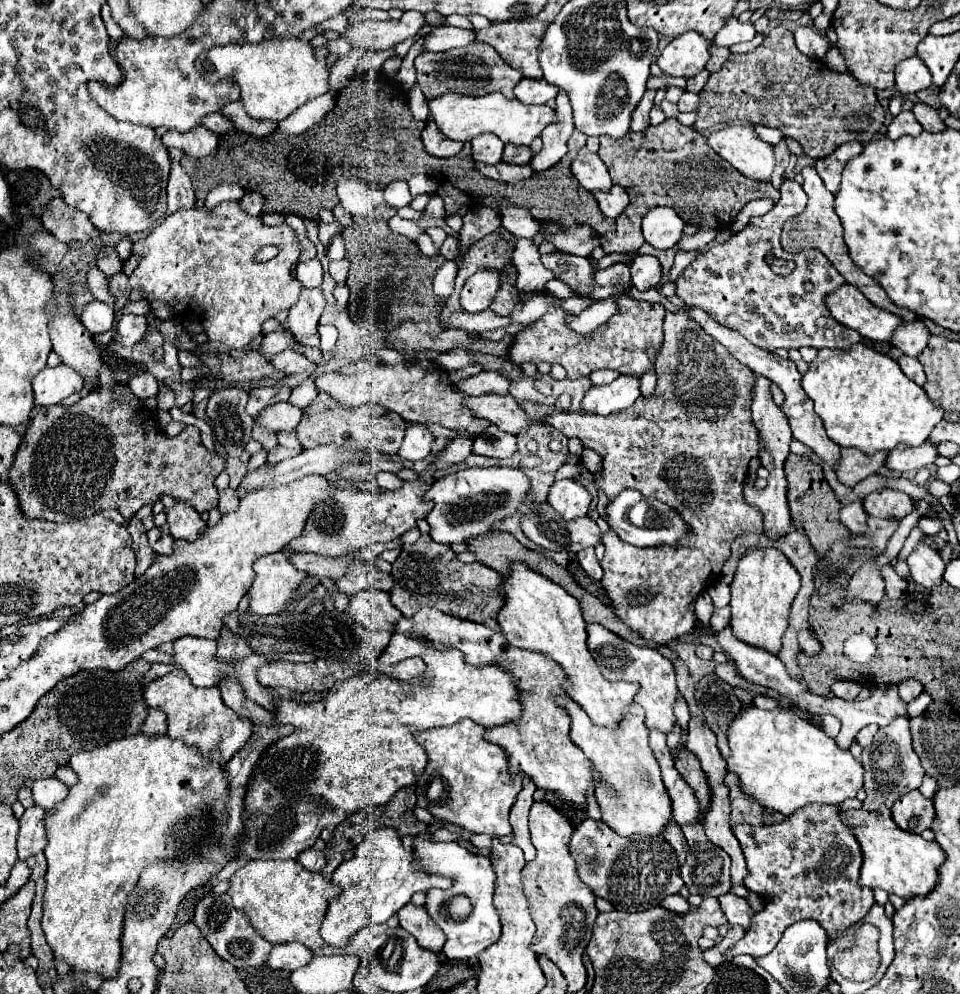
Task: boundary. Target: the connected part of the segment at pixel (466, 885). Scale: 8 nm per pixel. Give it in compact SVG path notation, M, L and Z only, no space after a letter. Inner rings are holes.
M429 832L415 836L413 854L415 854L415 858L413 858L415 868L425 870L427 874L441 874L441 876L447 876L453 880L453 886L449 890L429 890L427 902L425 902L425 910L429 912L431 920L435 920L435 924L447 936L447 942L443 946L443 954L447 958L467 960L467 958L479 956L483 950L487 950L491 944L495 944L499 934L501 934L501 922L499 922L499 914L493 906L497 876L493 872L491 860L485 856L477 856L477 854L469 852L465 846L461 846L457 842L435 842ZM457 894L467 896L471 900L471 906L473 906L469 918L463 922L455 922L445 910L445 904Z

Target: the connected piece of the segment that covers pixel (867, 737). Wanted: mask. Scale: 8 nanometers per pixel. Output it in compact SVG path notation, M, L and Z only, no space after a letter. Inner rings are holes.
M865 726L865 728L857 734L857 744L859 744L861 748L871 746L871 742L873 742L873 738L875 738L877 732L879 732L879 726Z

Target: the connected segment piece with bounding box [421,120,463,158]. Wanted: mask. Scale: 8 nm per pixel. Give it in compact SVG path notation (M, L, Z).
M427 120L427 126L421 134L423 138L423 144L425 144L425 150L431 154L431 156L437 156L437 158L449 158L449 156L455 156L459 150L461 150L461 142L455 142L455 140L449 140L441 134L441 130L437 130L437 124L433 120Z

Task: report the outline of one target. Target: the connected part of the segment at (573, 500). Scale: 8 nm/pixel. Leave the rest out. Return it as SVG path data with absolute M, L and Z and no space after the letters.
M559 480L549 490L549 504L563 520L577 520L587 516L591 494L575 480Z

